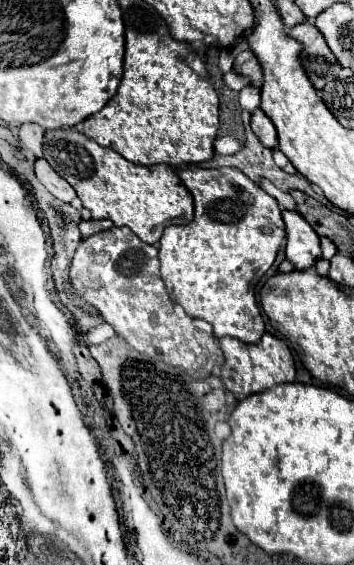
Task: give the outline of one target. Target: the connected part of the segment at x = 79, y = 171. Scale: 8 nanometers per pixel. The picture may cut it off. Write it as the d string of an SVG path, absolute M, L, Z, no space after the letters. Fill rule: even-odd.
M66 128L66 130L48 130L44 136L44 158L50 162L50 166L66 178L72 188L76 190L78 198L82 200L84 208L92 212L92 218L110 218L114 226L128 226L142 242L156 244L164 232L166 226L174 224L190 224L194 218L194 202L192 194L186 190L182 180L176 176L174 168L168 164L158 164L158 166L140 166L134 162L128 162L124 156L118 152L100 146L92 138L84 136L76 128Z

